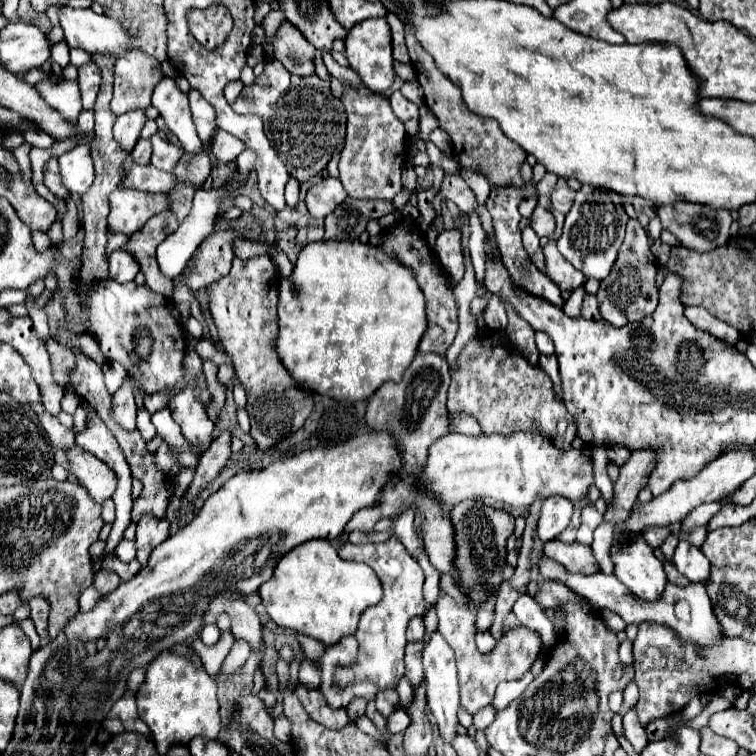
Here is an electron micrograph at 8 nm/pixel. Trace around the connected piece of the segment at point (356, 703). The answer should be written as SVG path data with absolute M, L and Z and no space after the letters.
M353 699L351 701L351 705L347 707L347 715L349 715L349 721L351 723L355 723L359 717L363 717L365 715L365 707L367 707L367 703L363 701L363 699Z

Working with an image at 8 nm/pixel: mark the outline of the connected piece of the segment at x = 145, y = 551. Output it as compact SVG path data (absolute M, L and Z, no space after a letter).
M143 515L137 523L137 559L145 567L151 551L169 537L169 523L165 519L153 519Z

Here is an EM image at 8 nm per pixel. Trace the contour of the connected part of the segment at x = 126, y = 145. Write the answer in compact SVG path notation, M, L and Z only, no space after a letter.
M131 111L131 113L123 113L117 117L113 125L113 137L123 151L131 151L135 147L135 141L139 139L143 125L145 125L143 111Z

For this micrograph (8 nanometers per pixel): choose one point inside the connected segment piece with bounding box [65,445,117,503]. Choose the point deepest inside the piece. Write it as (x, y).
(93, 474)

